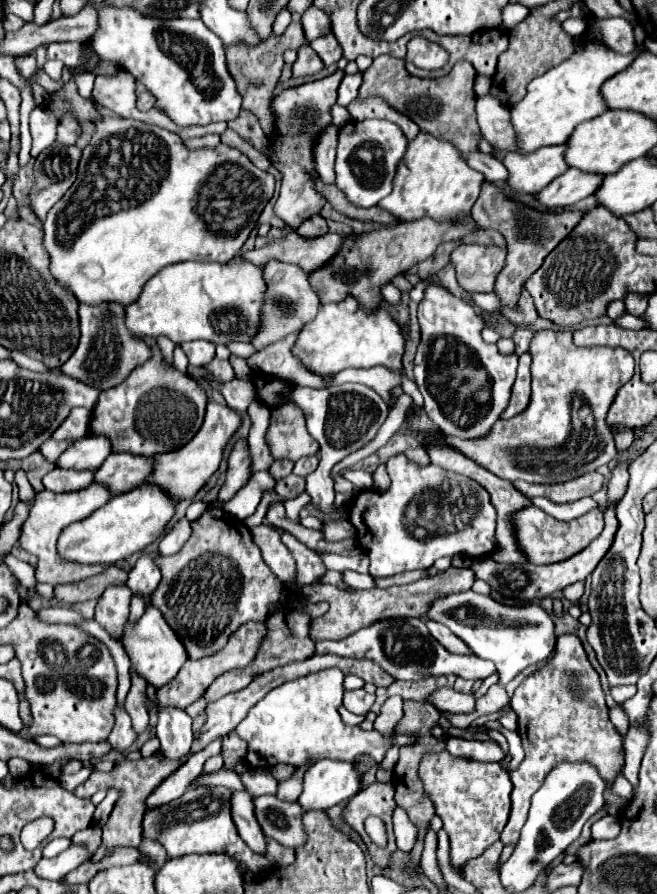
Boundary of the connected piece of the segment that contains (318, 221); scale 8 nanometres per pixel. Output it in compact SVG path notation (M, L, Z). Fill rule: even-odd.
M316 214L316 216L312 216L310 220L306 220L306 222L298 228L298 232L300 232L302 236L308 236L308 238L324 236L324 232L328 232L326 218L324 218L324 216L320 216L320 214Z

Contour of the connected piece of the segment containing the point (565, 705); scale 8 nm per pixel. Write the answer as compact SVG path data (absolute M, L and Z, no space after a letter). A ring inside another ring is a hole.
M576 634L558 636L552 660L548 660L546 666L542 666L536 674L526 678L516 688L510 706L518 714L518 734L522 738L522 748L526 756L520 768L510 774L514 784L512 810L500 838L502 844L508 846L518 842L520 828L524 826L528 816L532 794L544 784L548 772L562 762L588 762L596 766L600 778L606 782L604 808L608 816L620 818L628 800L616 796L612 792L612 784L622 772L624 738L618 734L616 726L608 718L608 706L604 702L598 672L588 662L582 642Z

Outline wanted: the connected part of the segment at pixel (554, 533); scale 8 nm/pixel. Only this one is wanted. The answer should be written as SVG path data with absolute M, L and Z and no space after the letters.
M536 506L524 508L524 512L516 516L516 538L520 538L520 550L526 552L532 564L552 564L568 560L570 556L584 550L602 532L602 528L604 520L600 510L592 510L572 522L560 522Z

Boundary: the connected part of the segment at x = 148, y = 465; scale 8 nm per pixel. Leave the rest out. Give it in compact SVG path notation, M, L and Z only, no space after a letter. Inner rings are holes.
M112 452L96 470L94 480L104 482L112 494L128 492L148 480L154 472L154 456L134 456L130 452Z

